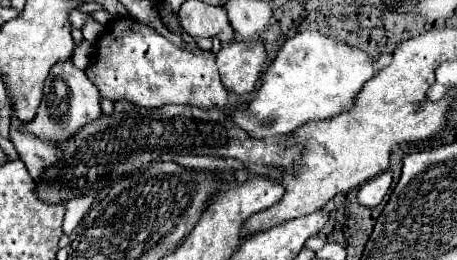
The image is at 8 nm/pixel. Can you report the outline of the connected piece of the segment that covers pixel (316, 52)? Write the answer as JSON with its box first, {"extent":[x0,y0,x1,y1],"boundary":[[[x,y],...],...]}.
{"extent":[231,31,375,139],"boundary":[[[317,31],[297,33],[281,47],[277,59],[261,75],[255,99],[245,109],[235,111],[231,121],[257,139],[291,133],[303,123],[331,119],[343,109],[349,109],[365,81],[375,73],[373,61],[365,51],[339,43]]]}

